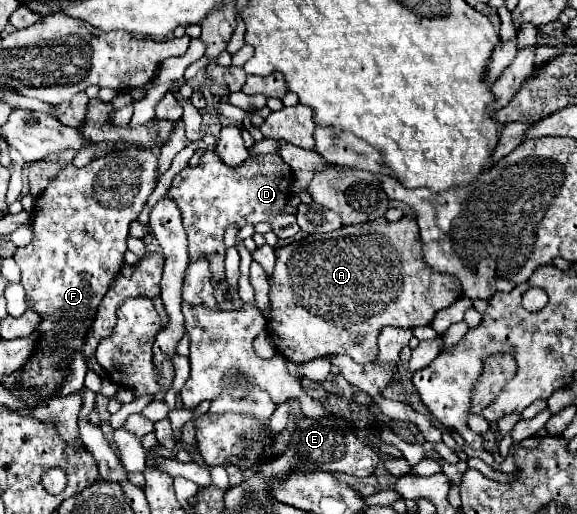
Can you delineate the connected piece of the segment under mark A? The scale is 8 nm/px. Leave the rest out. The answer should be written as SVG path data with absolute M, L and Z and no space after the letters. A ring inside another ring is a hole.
M405 215L403 219L399 219L397 223L389 223L383 217L379 221L367 223L367 225L355 225L355 227L341 227L333 233L323 233L323 235L307 235L303 241L285 245L275 249L277 255L277 263L275 263L275 271L273 271L273 281L271 281L271 291L269 291L269 299L271 299L271 323L267 325L269 337L273 339L275 349L281 351L281 355L289 361L295 363L305 363L317 357L327 357L327 355L349 355L355 363L371 363L377 357L377 335L381 331L381 327L385 325L393 325L393 327L403 327L403 329L415 329L421 325L429 325L435 317L437 311L447 309L449 305L453 305L459 297L461 297L461 289L459 289L459 281L455 281L455 277L447 277L443 273L435 273L433 269L427 269L427 265L423 265L423 259L419 257L421 253L421 237L419 237L419 227L415 217ZM361 335L361 343L353 345L353 337Z

